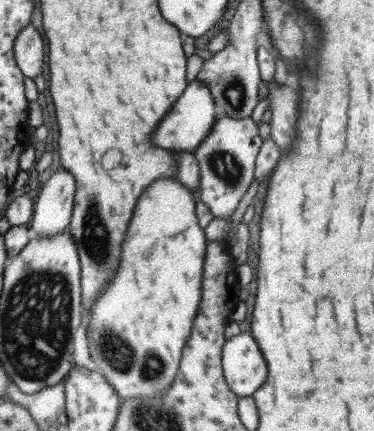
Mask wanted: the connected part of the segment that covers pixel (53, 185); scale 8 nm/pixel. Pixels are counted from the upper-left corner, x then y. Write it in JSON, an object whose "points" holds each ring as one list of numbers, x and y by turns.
{"points":[[61,165,55,172,46,173,43,177,43,185,32,208,30,218,32,236,49,236,61,232,66,225,69,225,74,201,75,183,73,174,69,170,65,170]]}

